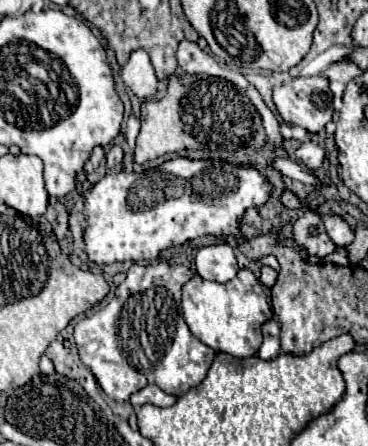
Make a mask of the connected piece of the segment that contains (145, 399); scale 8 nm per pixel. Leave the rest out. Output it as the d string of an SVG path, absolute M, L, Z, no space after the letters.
M148 385L148 387L144 387L142 391L138 391L138 393L134 393L134 395L130 397L130 405L132 405L134 409L136 409L136 407L142 407L142 405L146 405L146 403L158 405L158 407L170 407L174 401L176 401L174 395L164 393L164 391L158 389L156 385Z

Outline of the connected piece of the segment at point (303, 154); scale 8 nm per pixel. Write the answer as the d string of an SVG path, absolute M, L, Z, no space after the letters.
M312 141L300 145L298 151L296 151L296 155L310 169L318 169L322 165L322 161L324 161L324 149L320 145L312 143Z

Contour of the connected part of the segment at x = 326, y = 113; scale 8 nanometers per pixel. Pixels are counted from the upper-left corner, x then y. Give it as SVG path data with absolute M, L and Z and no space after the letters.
M296 77L274 87L274 103L282 119L300 125L310 133L318 133L332 119L332 93L326 77Z

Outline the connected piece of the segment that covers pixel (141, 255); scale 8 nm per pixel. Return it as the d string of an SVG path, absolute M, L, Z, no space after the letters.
M178 157L162 163L162 169L150 169L144 173L108 173L104 175L84 197L84 251L90 261L98 265L116 263L116 261L142 261L154 259L158 253L170 245L182 245L200 235L236 235L238 221L242 219L248 207L258 207L268 201L270 185L264 183L264 177L256 169L234 167L222 161L192 161Z

